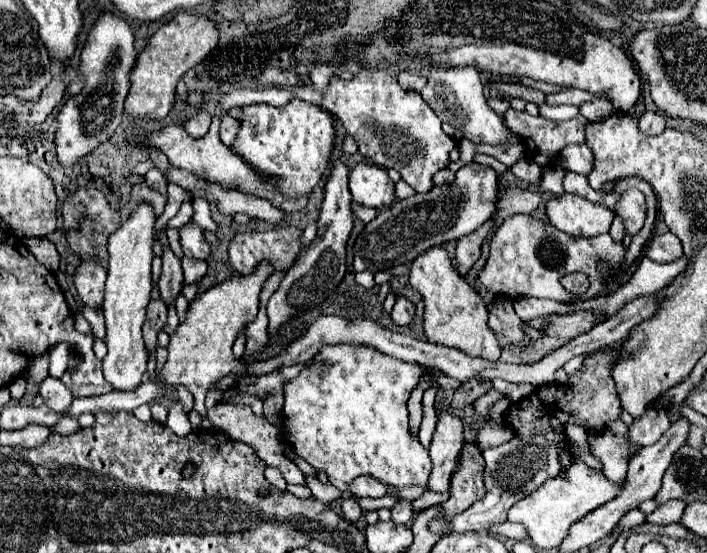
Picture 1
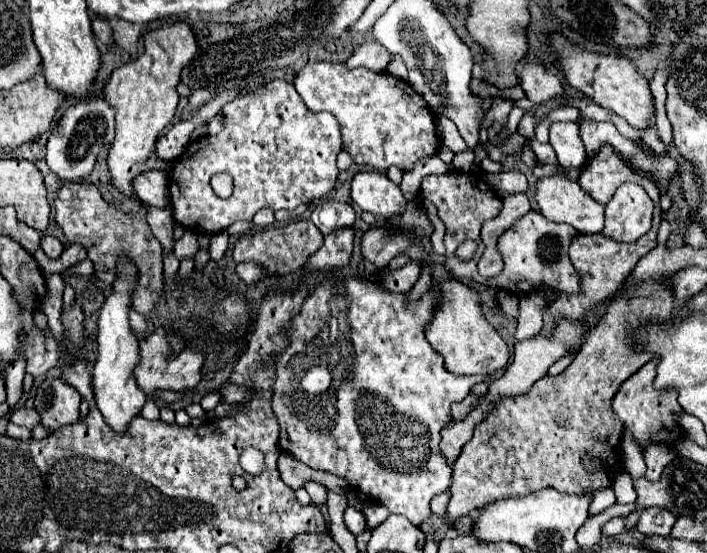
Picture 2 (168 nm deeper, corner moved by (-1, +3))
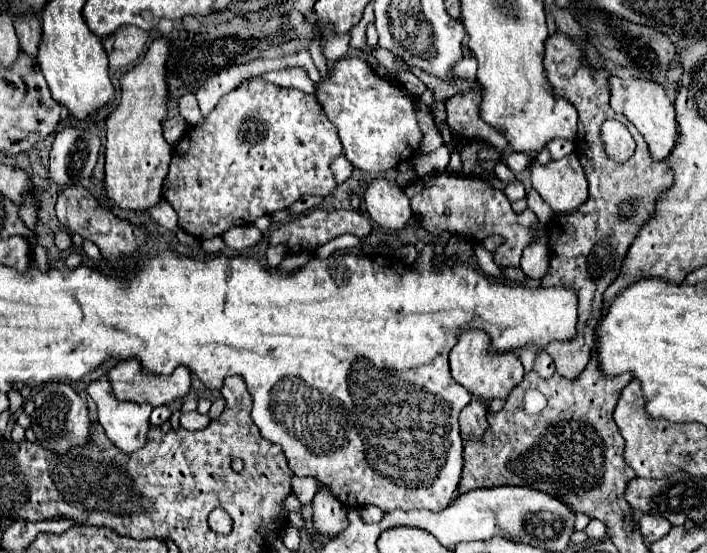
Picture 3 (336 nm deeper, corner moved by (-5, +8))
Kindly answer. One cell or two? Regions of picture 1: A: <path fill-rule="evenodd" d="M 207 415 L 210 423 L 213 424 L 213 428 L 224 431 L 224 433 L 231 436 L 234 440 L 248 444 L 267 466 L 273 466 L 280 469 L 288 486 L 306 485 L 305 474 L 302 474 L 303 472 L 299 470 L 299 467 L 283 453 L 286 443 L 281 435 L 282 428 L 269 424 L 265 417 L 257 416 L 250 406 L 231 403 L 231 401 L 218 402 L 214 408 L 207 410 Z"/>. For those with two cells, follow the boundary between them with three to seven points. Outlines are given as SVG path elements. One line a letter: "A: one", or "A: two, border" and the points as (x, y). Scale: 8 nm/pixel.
A: one

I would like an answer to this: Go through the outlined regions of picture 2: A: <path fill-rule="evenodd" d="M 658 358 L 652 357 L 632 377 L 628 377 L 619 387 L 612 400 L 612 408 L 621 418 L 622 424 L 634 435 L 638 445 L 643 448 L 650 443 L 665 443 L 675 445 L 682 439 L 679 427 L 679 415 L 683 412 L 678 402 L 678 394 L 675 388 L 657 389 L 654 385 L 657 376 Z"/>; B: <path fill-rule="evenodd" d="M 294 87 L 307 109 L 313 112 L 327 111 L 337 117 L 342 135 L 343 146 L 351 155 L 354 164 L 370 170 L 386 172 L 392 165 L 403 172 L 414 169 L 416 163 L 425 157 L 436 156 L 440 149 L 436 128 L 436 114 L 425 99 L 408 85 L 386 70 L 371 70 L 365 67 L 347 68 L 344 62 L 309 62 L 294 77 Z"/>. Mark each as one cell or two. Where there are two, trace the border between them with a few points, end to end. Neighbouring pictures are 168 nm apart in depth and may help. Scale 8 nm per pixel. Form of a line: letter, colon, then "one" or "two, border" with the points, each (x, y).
A: one
B: one

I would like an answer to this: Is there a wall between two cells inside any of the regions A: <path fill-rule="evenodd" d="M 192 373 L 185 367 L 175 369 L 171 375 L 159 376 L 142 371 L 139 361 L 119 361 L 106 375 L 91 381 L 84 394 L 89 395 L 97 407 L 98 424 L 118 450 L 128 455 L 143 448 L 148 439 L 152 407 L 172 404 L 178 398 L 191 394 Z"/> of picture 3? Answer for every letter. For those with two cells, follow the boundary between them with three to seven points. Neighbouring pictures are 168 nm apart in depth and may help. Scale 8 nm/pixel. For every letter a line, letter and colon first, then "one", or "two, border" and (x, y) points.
A: two, border (106, 375), (111, 393), (116, 399), (137, 403), (146, 402), (151, 407)

